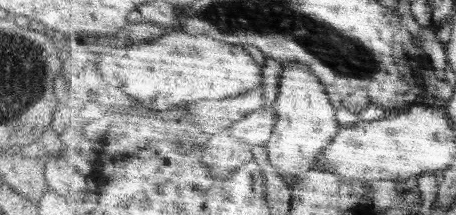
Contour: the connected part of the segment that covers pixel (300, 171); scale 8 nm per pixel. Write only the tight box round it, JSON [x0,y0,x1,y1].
[267,63,343,185]

